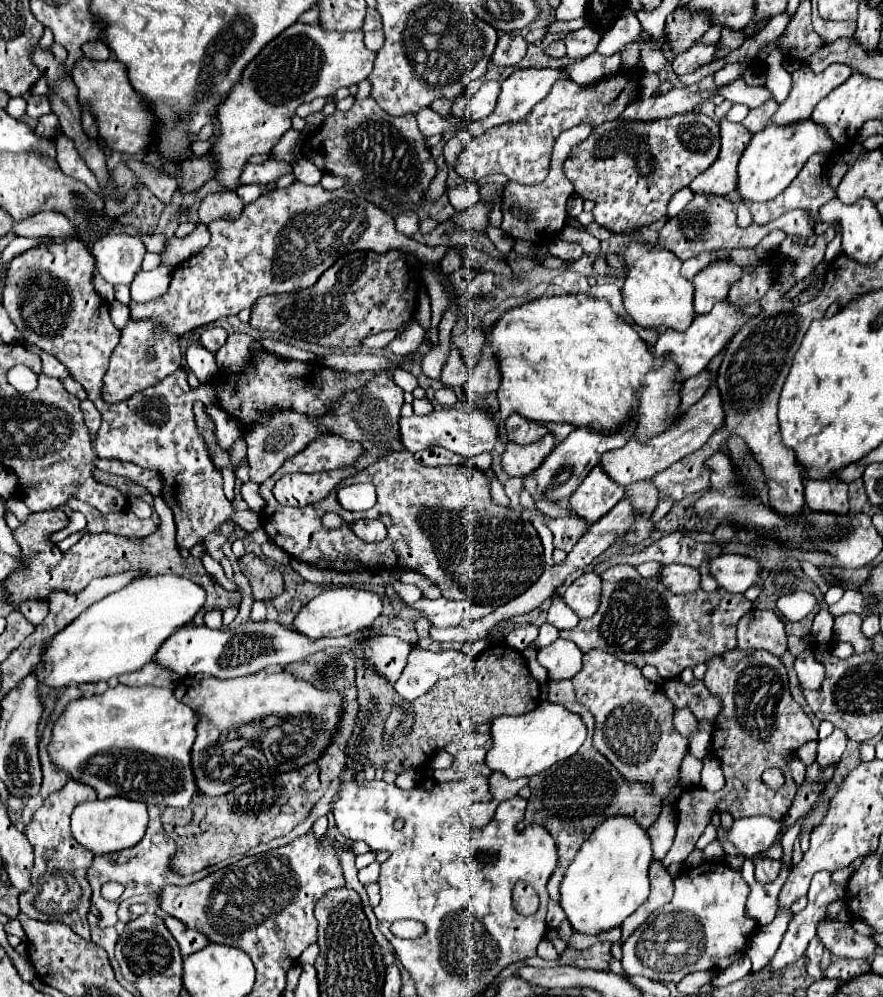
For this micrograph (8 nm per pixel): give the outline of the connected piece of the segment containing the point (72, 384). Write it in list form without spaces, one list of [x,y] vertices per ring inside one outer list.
[[[65,377],[65,379],[61,379],[61,383],[63,383],[63,387],[69,391],[69,393],[73,393],[73,395],[77,395],[81,401],[83,399],[87,399],[87,393],[85,393],[85,389],[75,381],[75,379],[71,379],[71,377]]]

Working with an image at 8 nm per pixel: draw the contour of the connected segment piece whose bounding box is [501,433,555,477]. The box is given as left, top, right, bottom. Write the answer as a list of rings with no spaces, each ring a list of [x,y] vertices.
[[[549,433],[541,441],[531,443],[531,445],[507,443],[507,449],[501,459],[503,471],[509,477],[525,477],[543,463],[543,459],[549,455],[553,447],[555,447],[555,439]]]

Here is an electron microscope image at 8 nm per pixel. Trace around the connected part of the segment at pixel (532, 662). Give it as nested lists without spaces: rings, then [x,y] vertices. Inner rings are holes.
[[[527,649],[527,651],[523,651],[525,653],[525,657],[527,657],[527,665],[529,665],[529,671],[531,671],[531,675],[537,679],[537,683],[543,687],[545,683],[547,683],[547,671],[537,663],[537,659],[535,659],[535,653],[531,651],[531,649]]]

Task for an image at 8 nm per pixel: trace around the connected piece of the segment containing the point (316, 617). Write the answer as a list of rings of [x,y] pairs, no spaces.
[[[335,587],[327,589],[315,599],[311,599],[293,619],[291,629],[309,637],[309,639],[323,639],[323,637],[343,637],[357,631],[363,631],[365,627],[371,627],[375,617],[381,613],[381,597],[377,593],[357,589],[357,587]]]

